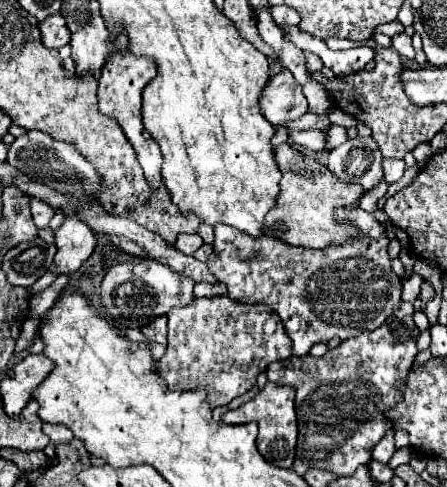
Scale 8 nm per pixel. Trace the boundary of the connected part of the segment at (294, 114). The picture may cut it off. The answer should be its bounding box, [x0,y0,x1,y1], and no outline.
[259,69,309,127]

